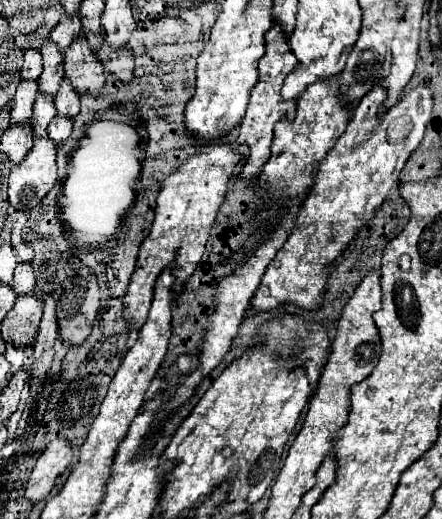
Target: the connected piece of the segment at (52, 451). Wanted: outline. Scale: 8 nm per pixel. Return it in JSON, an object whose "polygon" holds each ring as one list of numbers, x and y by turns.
{"polygon":[[67,439,51,441,37,457,35,469,25,485,25,497,33,503,45,499,55,485,55,479,69,467,73,459,73,447]]}

